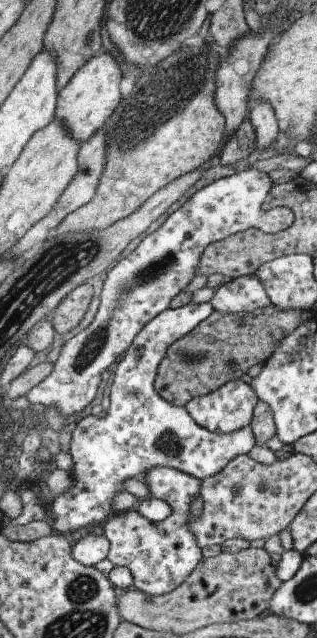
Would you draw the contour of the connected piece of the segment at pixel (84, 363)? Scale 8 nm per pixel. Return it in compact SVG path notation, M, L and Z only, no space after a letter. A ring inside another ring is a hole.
M246 168L196 191L184 205L180 205L180 209L170 213L160 225L160 229L147 235L133 251L118 261L118 264L108 272L96 316L88 327L63 345L50 375L40 385L28 391L26 399L30 404L41 403L46 408L55 407L63 417L80 415L95 399L102 373L122 357L126 349L132 345L132 340L140 333L140 329L168 308L176 294L182 292L192 281L207 245L252 227L272 234L288 229L295 218L293 211L288 209L262 211L263 203L273 184L268 173Z

